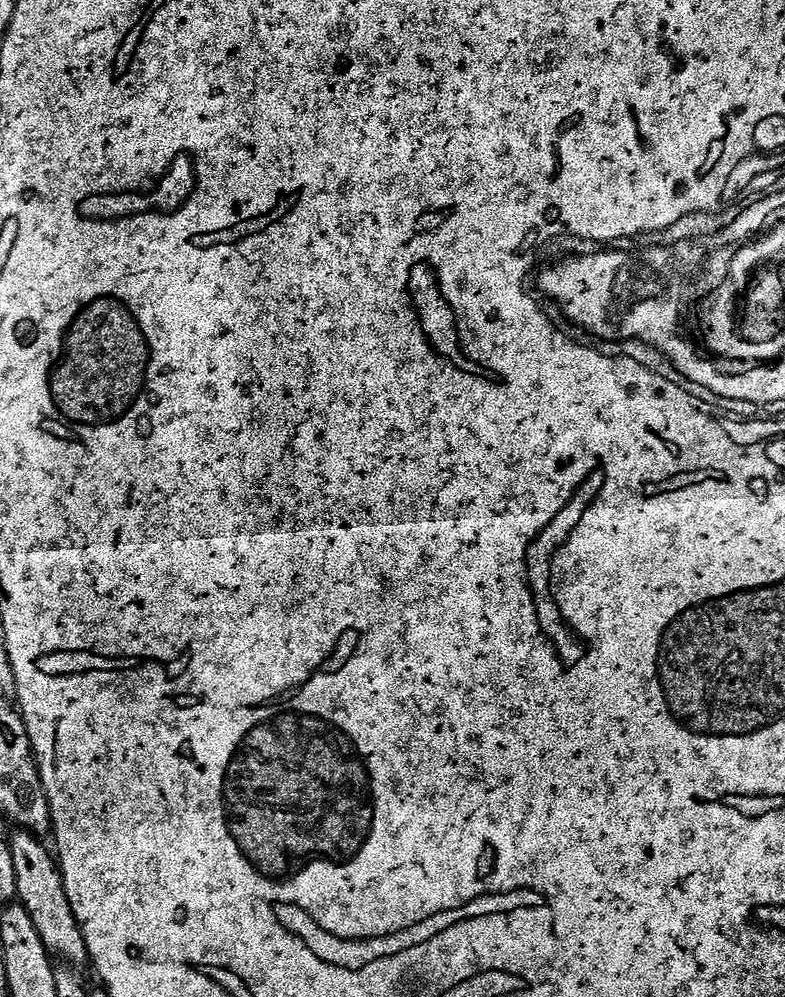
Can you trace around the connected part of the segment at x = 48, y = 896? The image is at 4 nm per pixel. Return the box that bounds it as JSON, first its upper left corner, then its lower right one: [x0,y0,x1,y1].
[7,830,89,966]

